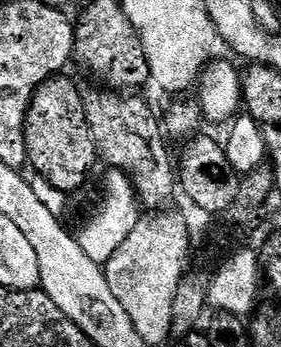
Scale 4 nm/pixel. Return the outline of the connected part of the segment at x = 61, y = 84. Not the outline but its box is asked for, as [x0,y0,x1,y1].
[25,73,97,193]

